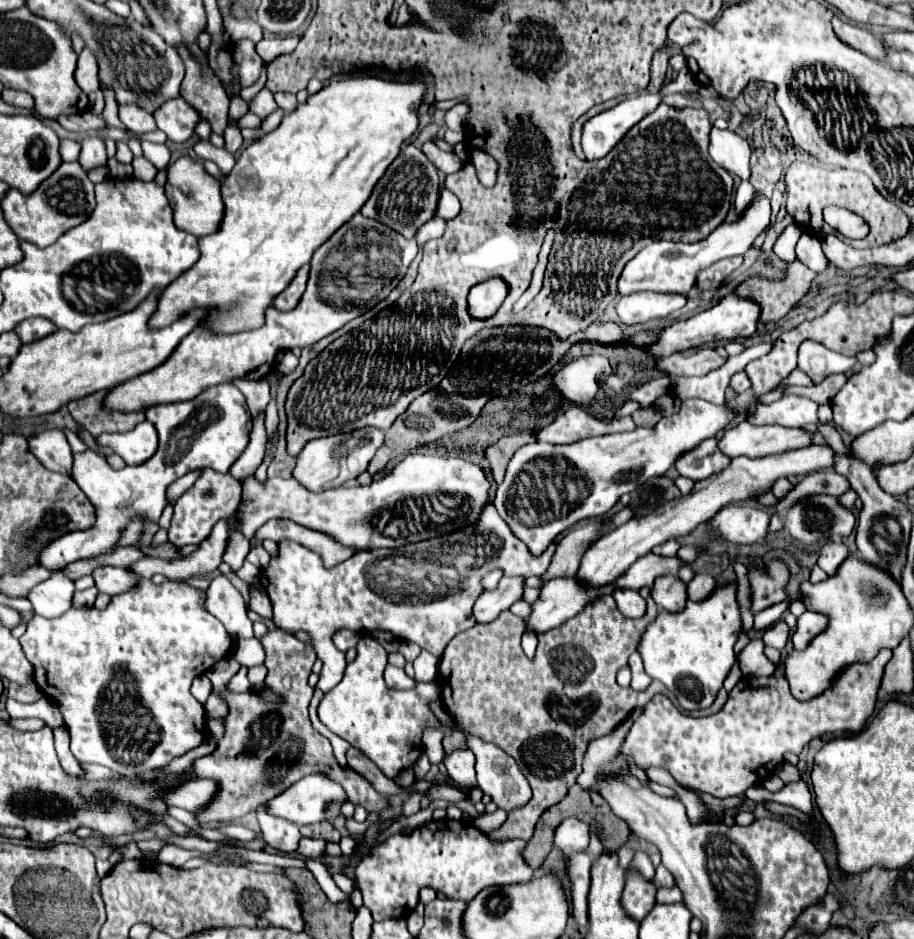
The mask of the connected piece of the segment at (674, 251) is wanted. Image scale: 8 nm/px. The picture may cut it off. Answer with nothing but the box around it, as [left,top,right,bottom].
[617,195,771,295]

